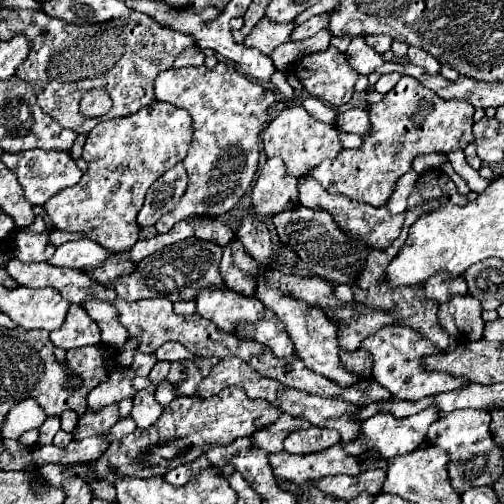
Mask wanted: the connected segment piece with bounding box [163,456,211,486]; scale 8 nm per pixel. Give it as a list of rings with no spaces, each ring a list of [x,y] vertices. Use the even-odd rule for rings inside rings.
[[[201,456],[201,458],[197,458],[197,462],[187,462],[187,464],[181,464],[181,466],[173,468],[173,470],[167,472],[163,478],[165,478],[169,484],[173,484],[173,486],[183,486],[183,484],[187,484],[191,478],[195,478],[201,470],[205,470],[205,468],[209,468],[209,466],[211,466],[211,464],[207,462],[207,458]]]

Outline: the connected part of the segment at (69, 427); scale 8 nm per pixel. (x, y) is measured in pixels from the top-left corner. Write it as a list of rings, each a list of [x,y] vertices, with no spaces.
[[[67,410],[65,414],[61,414],[61,430],[65,430],[65,432],[75,432],[77,424],[79,424],[79,416],[73,414],[73,410],[71,410],[71,412]]]

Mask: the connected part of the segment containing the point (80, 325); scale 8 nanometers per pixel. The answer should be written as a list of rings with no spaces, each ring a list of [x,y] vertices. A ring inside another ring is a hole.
[[[71,304],[63,326],[51,332],[51,342],[63,350],[91,346],[101,342],[101,330],[97,322],[87,316],[87,310],[83,306]]]

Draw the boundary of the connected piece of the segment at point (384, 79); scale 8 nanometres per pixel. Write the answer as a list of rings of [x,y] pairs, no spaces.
[[[393,72],[393,74],[383,74],[379,80],[377,80],[377,84],[375,84],[375,90],[377,92],[381,92],[381,94],[387,94],[397,82],[399,82],[399,74],[397,72]]]

